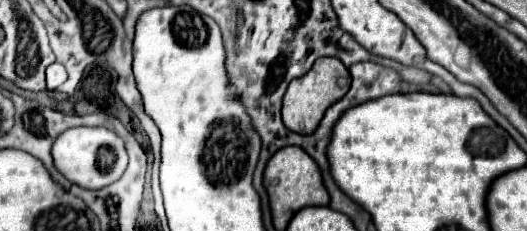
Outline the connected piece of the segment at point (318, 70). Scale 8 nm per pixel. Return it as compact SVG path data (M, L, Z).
M325 57L325 59L315 61L309 73L291 81L283 97L283 123L287 125L287 129L299 135L311 135L317 129L319 121L323 119L325 111L349 91L349 85L351 85L349 69L339 59Z

